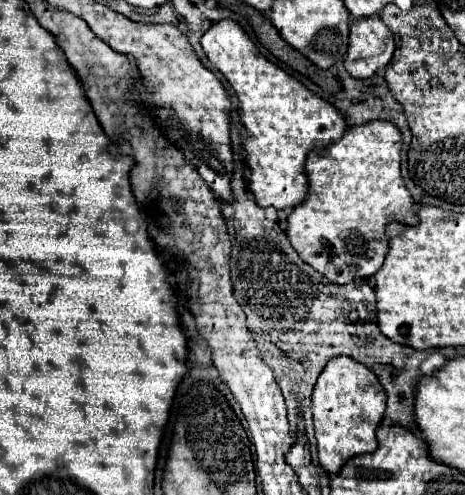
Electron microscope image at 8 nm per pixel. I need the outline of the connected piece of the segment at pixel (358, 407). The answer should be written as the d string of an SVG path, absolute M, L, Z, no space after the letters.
M348 356L332 358L318 376L312 394L314 432L318 440L320 466L328 474L338 474L348 458L370 454L372 450L376 450L376 428L382 422L384 410L386 392L378 382L376 374L372 374L364 364Z

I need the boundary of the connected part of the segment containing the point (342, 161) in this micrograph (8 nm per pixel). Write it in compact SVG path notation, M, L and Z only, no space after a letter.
M366 122L350 126L344 136L326 146L324 150L312 150L306 158L308 196L302 204L294 206L288 214L288 240L292 248L308 262L314 270L324 274L334 284L348 284L356 278L370 278L382 268L388 252L386 224L396 220L402 224L416 224L416 208L410 192L406 190L400 176L400 146L402 134L392 122Z

